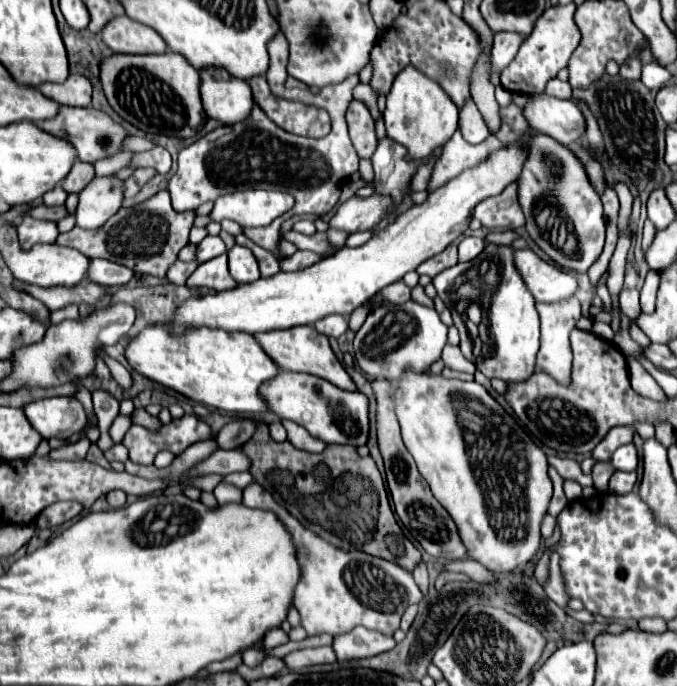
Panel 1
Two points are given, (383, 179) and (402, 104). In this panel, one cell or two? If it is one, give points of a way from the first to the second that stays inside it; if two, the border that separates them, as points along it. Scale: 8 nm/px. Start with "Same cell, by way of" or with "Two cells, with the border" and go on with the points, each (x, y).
Two cells, with the border (387, 137), (391, 138), (394, 142), (404, 145), (404, 148), (406, 148), (407, 150), (407, 159), (426, 159)

